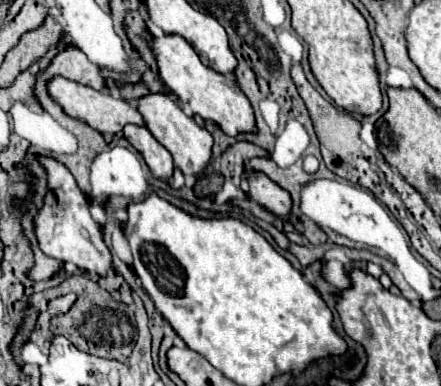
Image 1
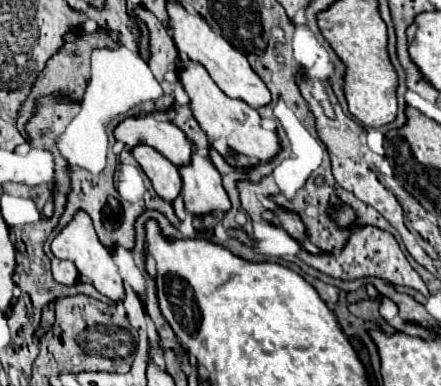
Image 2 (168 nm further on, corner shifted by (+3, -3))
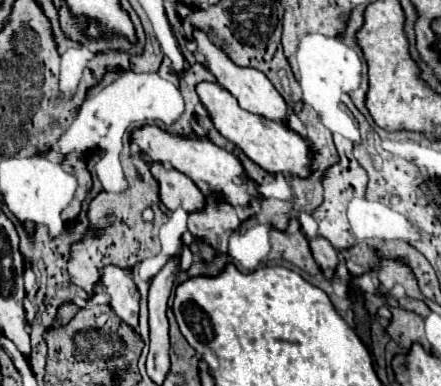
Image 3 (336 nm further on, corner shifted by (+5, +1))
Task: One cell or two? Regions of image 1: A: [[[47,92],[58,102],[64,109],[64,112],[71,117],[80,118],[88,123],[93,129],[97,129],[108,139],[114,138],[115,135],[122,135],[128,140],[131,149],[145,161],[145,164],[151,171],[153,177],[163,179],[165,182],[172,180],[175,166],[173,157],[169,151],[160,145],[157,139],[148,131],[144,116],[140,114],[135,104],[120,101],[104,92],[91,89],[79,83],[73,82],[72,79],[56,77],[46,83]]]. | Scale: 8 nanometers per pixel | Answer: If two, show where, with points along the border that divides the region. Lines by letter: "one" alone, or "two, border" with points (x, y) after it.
A: two, border (145, 126), (128, 123), (123, 128), (123, 133)

